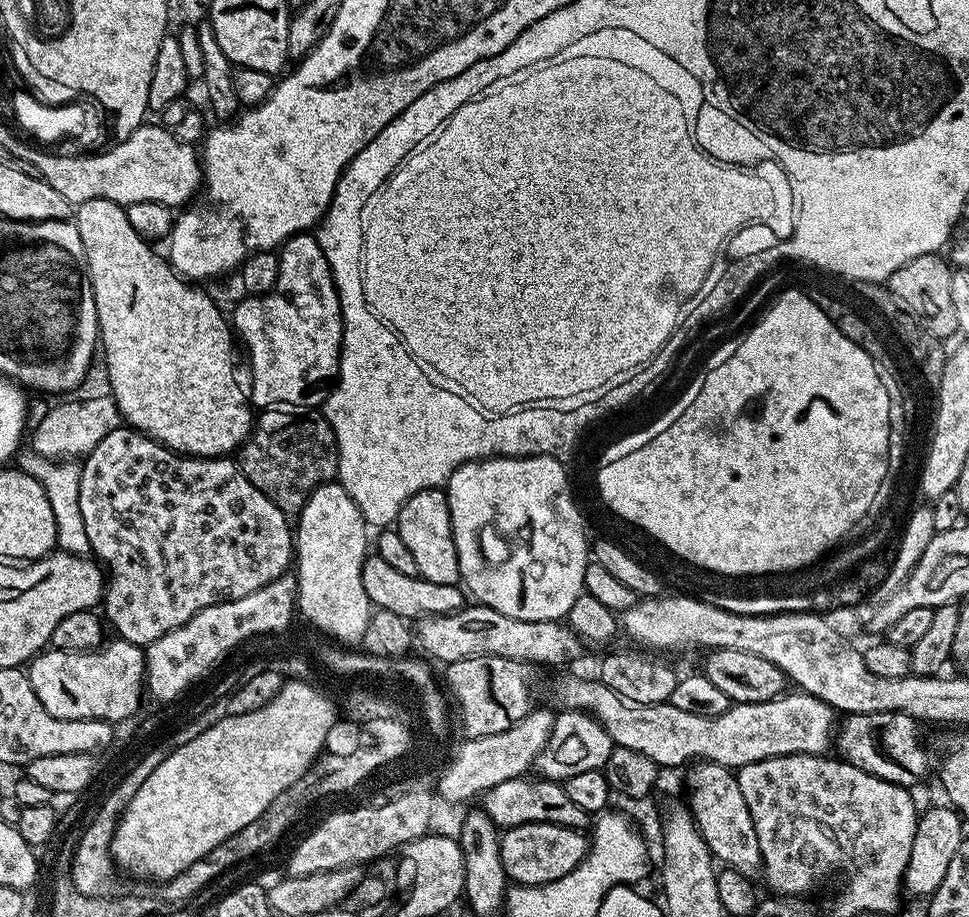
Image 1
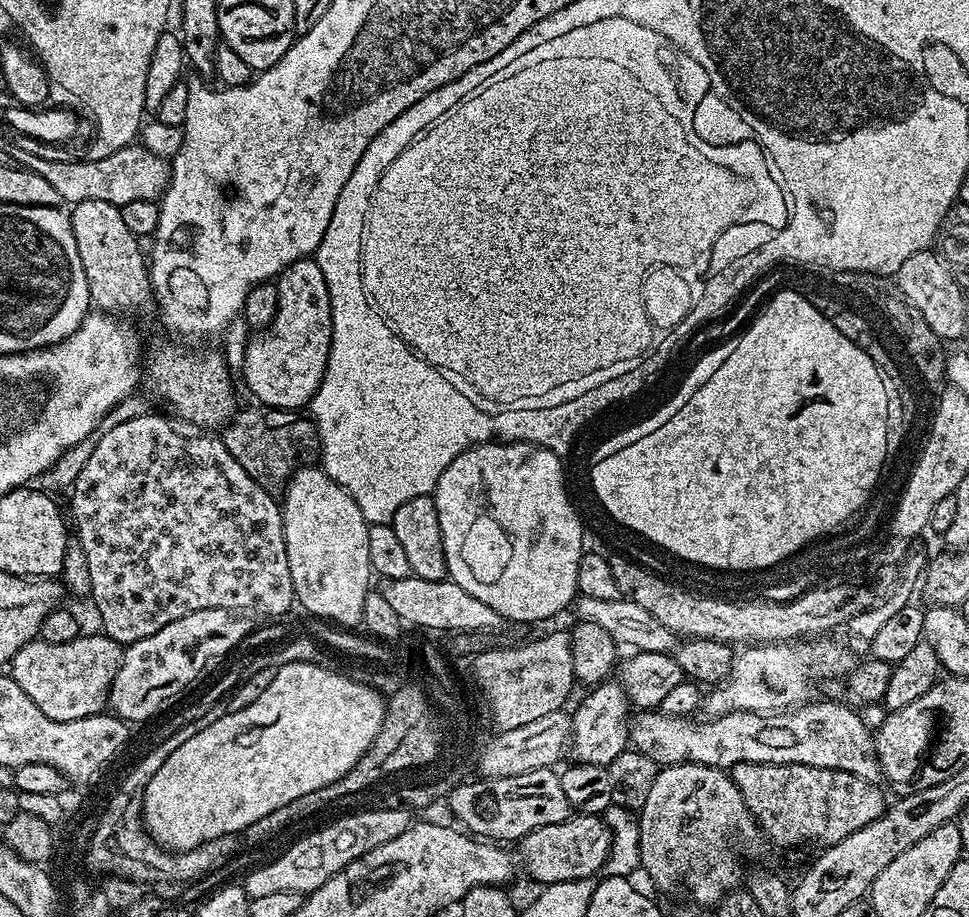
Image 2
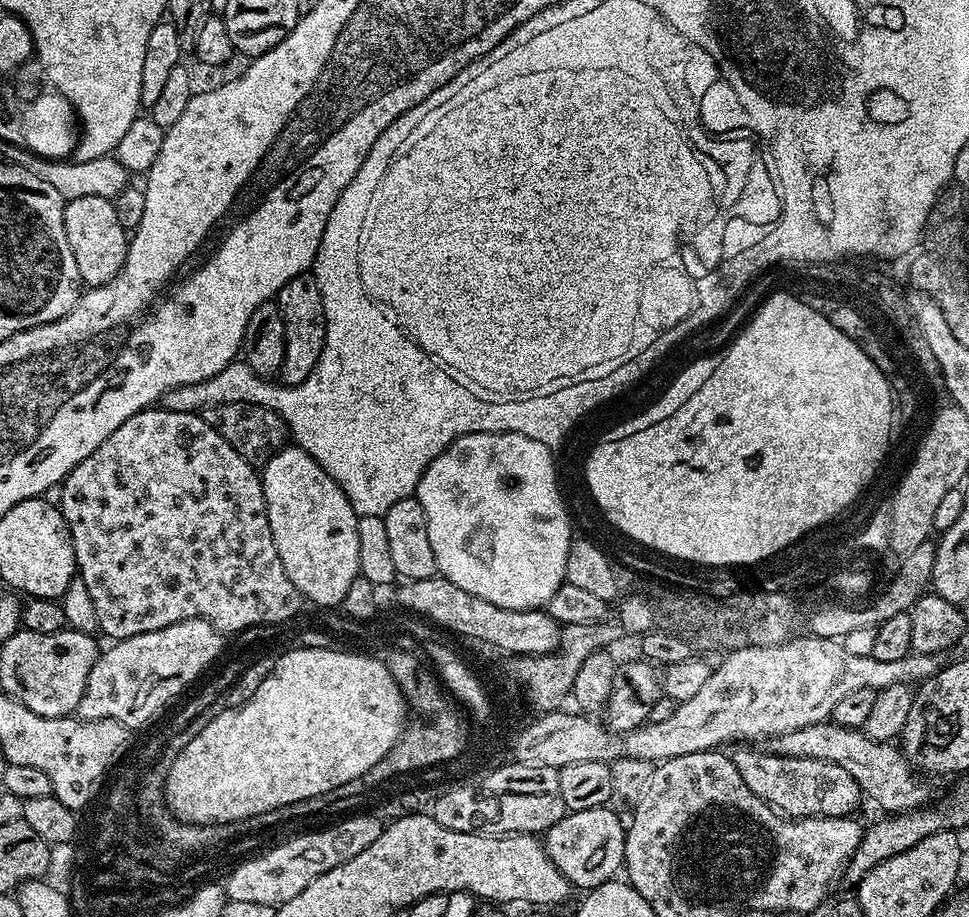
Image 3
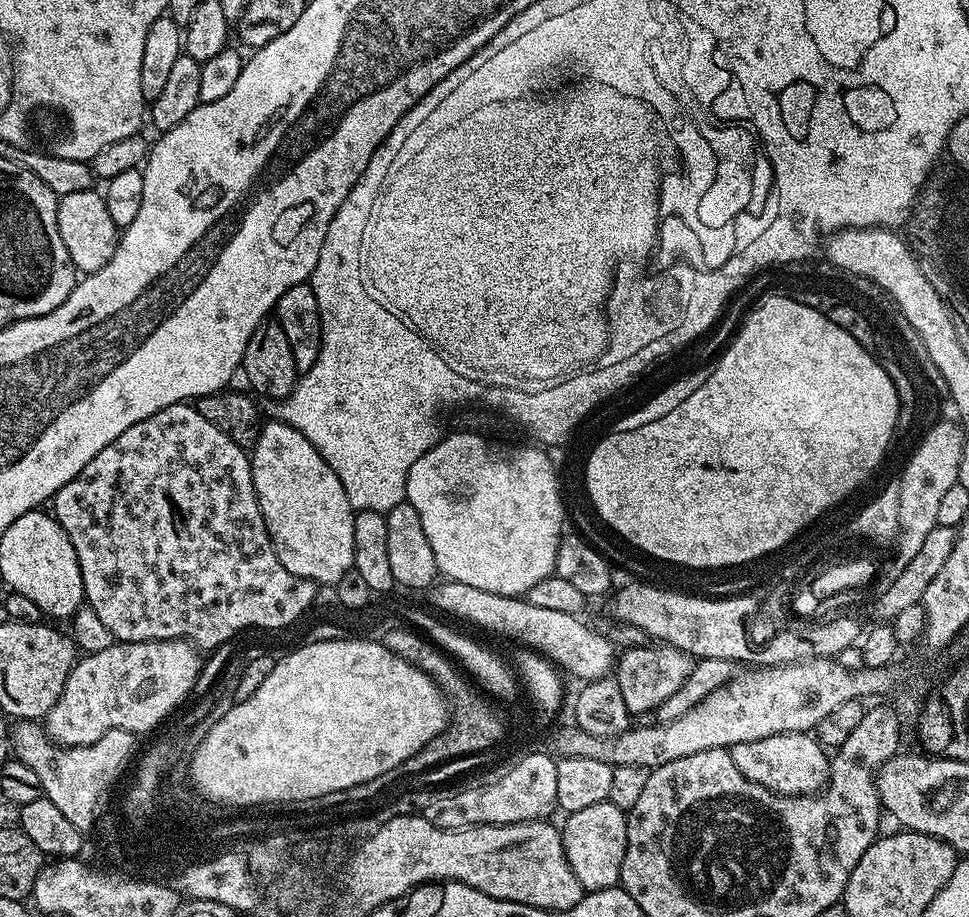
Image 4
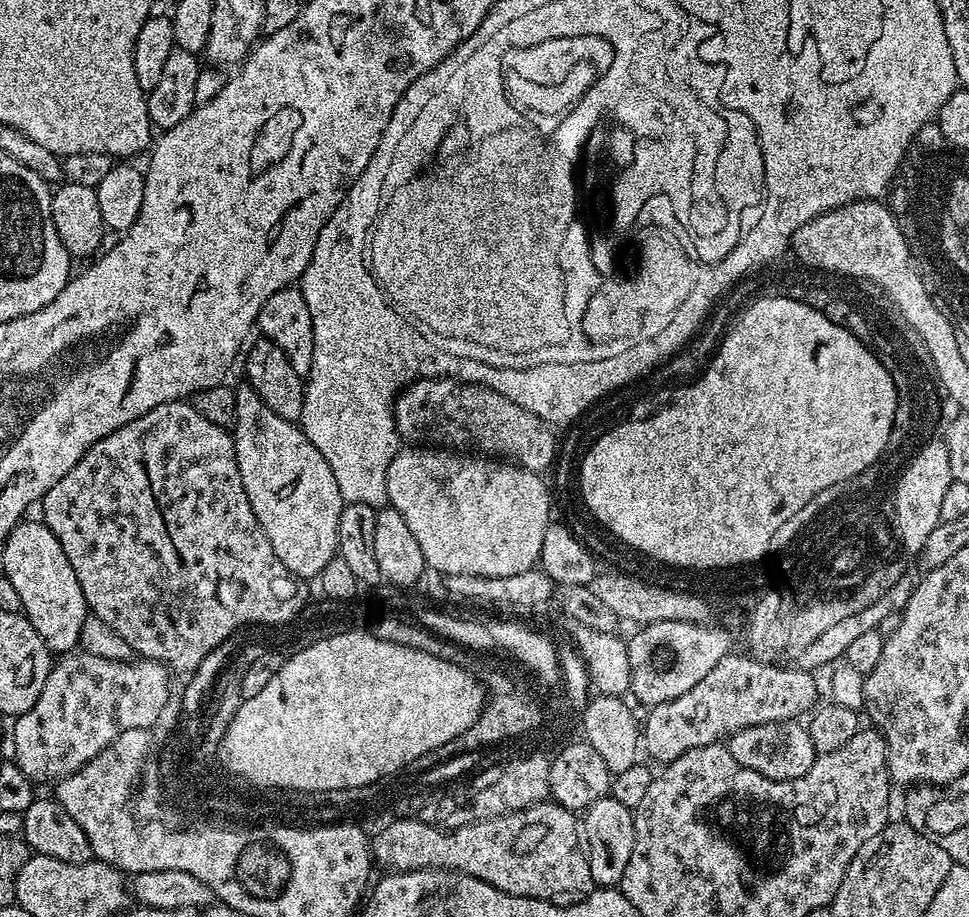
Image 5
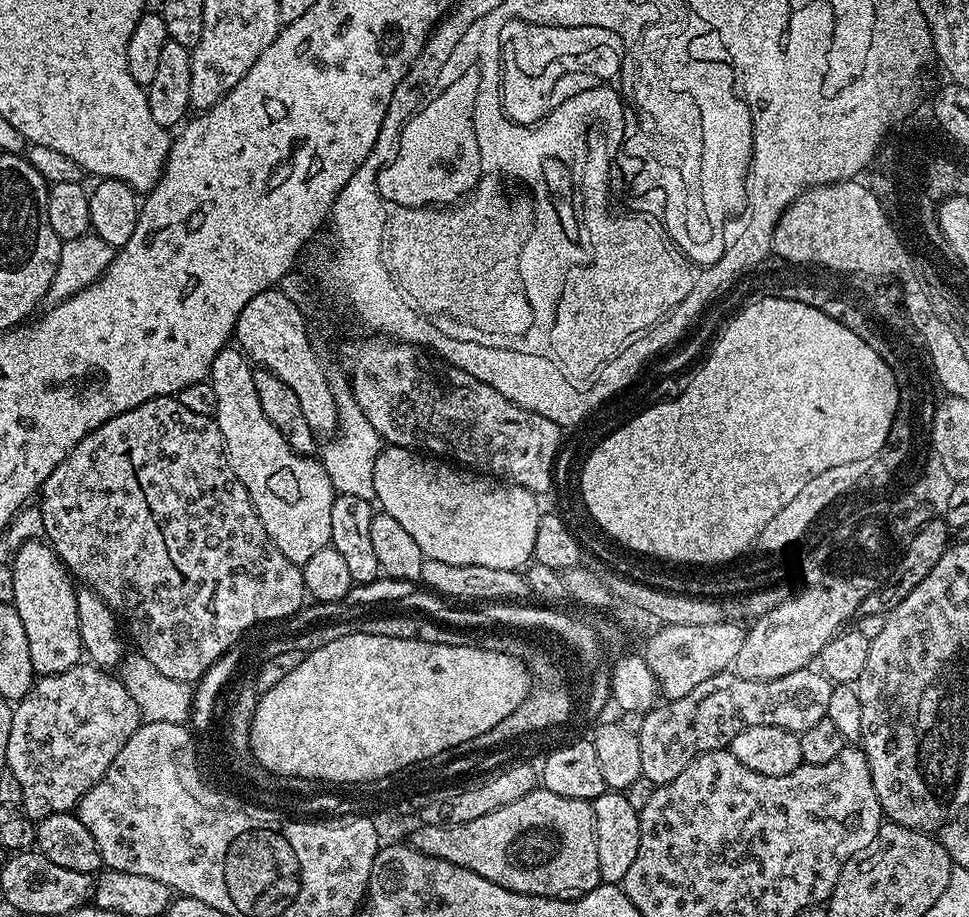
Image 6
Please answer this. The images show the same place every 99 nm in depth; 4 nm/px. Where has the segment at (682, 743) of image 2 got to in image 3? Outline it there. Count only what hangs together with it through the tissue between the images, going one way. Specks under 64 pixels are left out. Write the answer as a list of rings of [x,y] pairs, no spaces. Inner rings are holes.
[[[831,722],[802,726],[802,730],[790,730],[781,736],[771,737],[766,748],[777,756],[814,758],[842,766],[842,770],[858,782],[861,793],[881,808],[881,813],[910,812],[929,803],[928,788],[920,781],[923,779],[908,763],[903,751],[895,743],[871,740],[859,728],[843,728]]]

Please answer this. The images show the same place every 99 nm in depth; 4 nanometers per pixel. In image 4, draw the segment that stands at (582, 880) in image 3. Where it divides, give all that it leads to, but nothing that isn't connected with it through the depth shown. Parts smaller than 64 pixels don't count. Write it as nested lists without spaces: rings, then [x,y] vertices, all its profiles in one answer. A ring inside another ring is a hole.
[[[603,800],[598,802],[598,806],[586,806],[586,810],[571,813],[565,820],[568,821],[562,824],[564,849],[570,870],[574,870],[574,878],[578,878],[588,892],[617,887],[622,858],[626,854],[628,818],[625,809]]]

